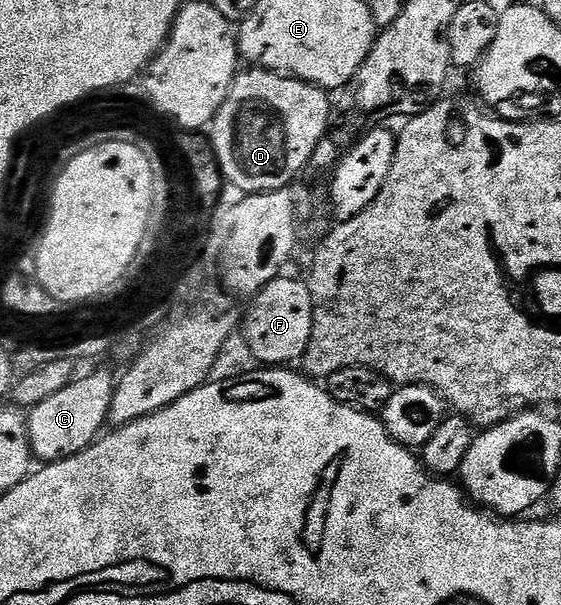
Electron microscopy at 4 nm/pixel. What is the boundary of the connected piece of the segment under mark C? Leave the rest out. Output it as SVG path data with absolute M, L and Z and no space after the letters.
M96 371L86 377L82 375L62 391L29 410L28 438L33 456L39 462L47 463L70 458L88 449L99 438L107 424L115 382L115 376L112 377L106 371Z

